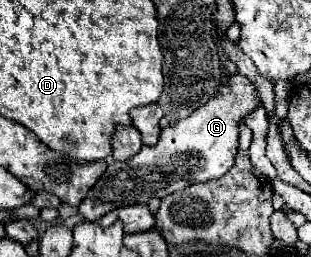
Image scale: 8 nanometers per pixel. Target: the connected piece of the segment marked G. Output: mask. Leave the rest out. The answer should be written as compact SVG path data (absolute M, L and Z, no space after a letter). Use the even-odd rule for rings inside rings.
M231 75L231 85L221 87L215 97L211 97L189 117L181 119L177 125L165 127L157 145L143 145L141 151L129 161L115 161L109 165L99 177L99 183L81 201L79 213L87 221L97 221L115 207L127 207L133 203L147 205L153 197L163 199L189 185L223 177L235 161L237 125L255 105L259 105L259 93L255 85L243 75Z

